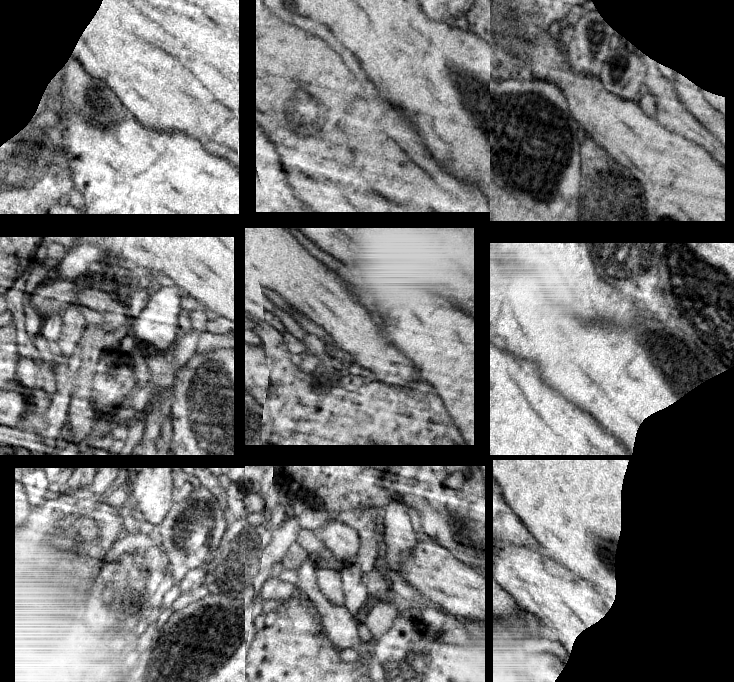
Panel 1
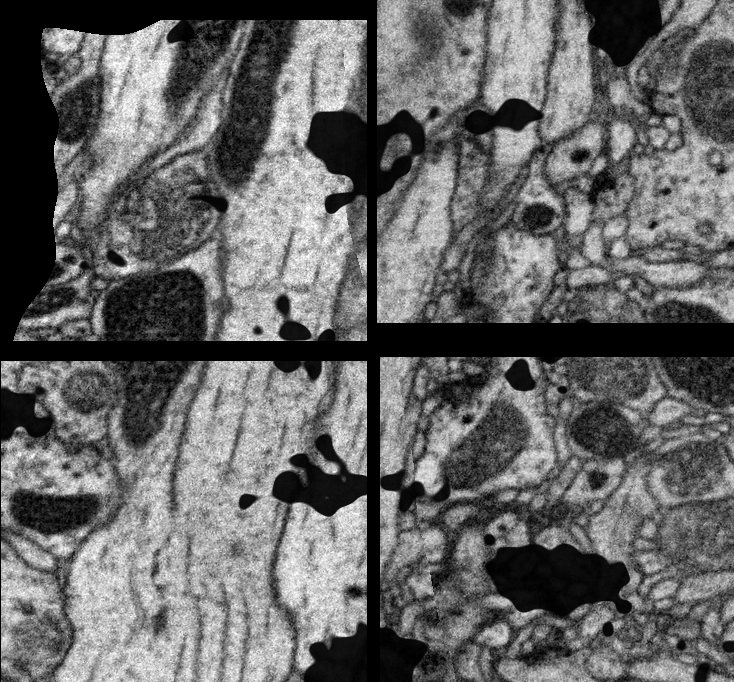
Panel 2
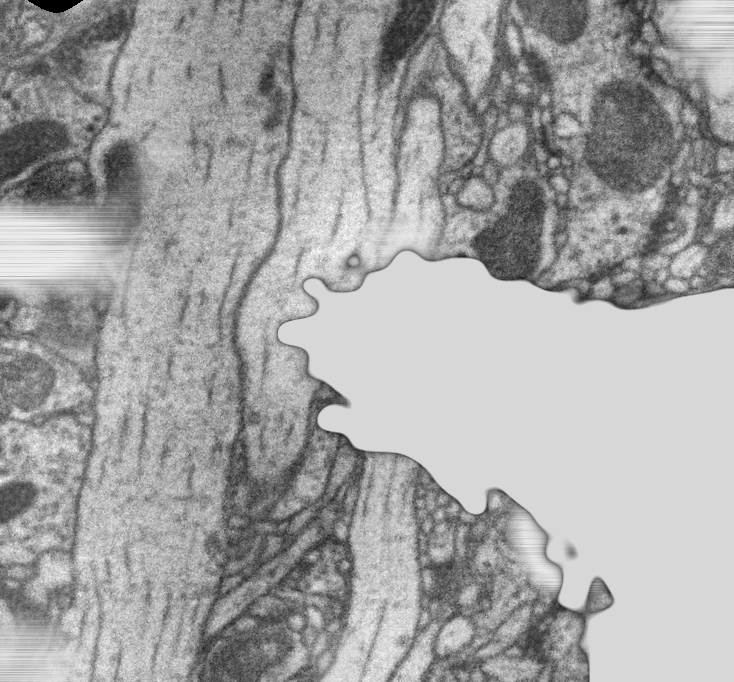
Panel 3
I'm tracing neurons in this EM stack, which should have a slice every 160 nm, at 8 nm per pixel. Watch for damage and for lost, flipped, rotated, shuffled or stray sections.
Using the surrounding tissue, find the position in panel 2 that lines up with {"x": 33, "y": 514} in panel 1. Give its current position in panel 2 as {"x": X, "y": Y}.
{"x": 668, "y": 586}

